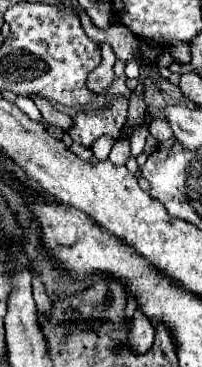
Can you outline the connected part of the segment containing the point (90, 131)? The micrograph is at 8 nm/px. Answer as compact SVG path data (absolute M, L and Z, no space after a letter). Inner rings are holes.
M115 98L111 106L79 112L71 120L73 124L69 136L73 138L73 142L91 148L99 136L111 136L117 140L123 136L127 124L127 100Z

